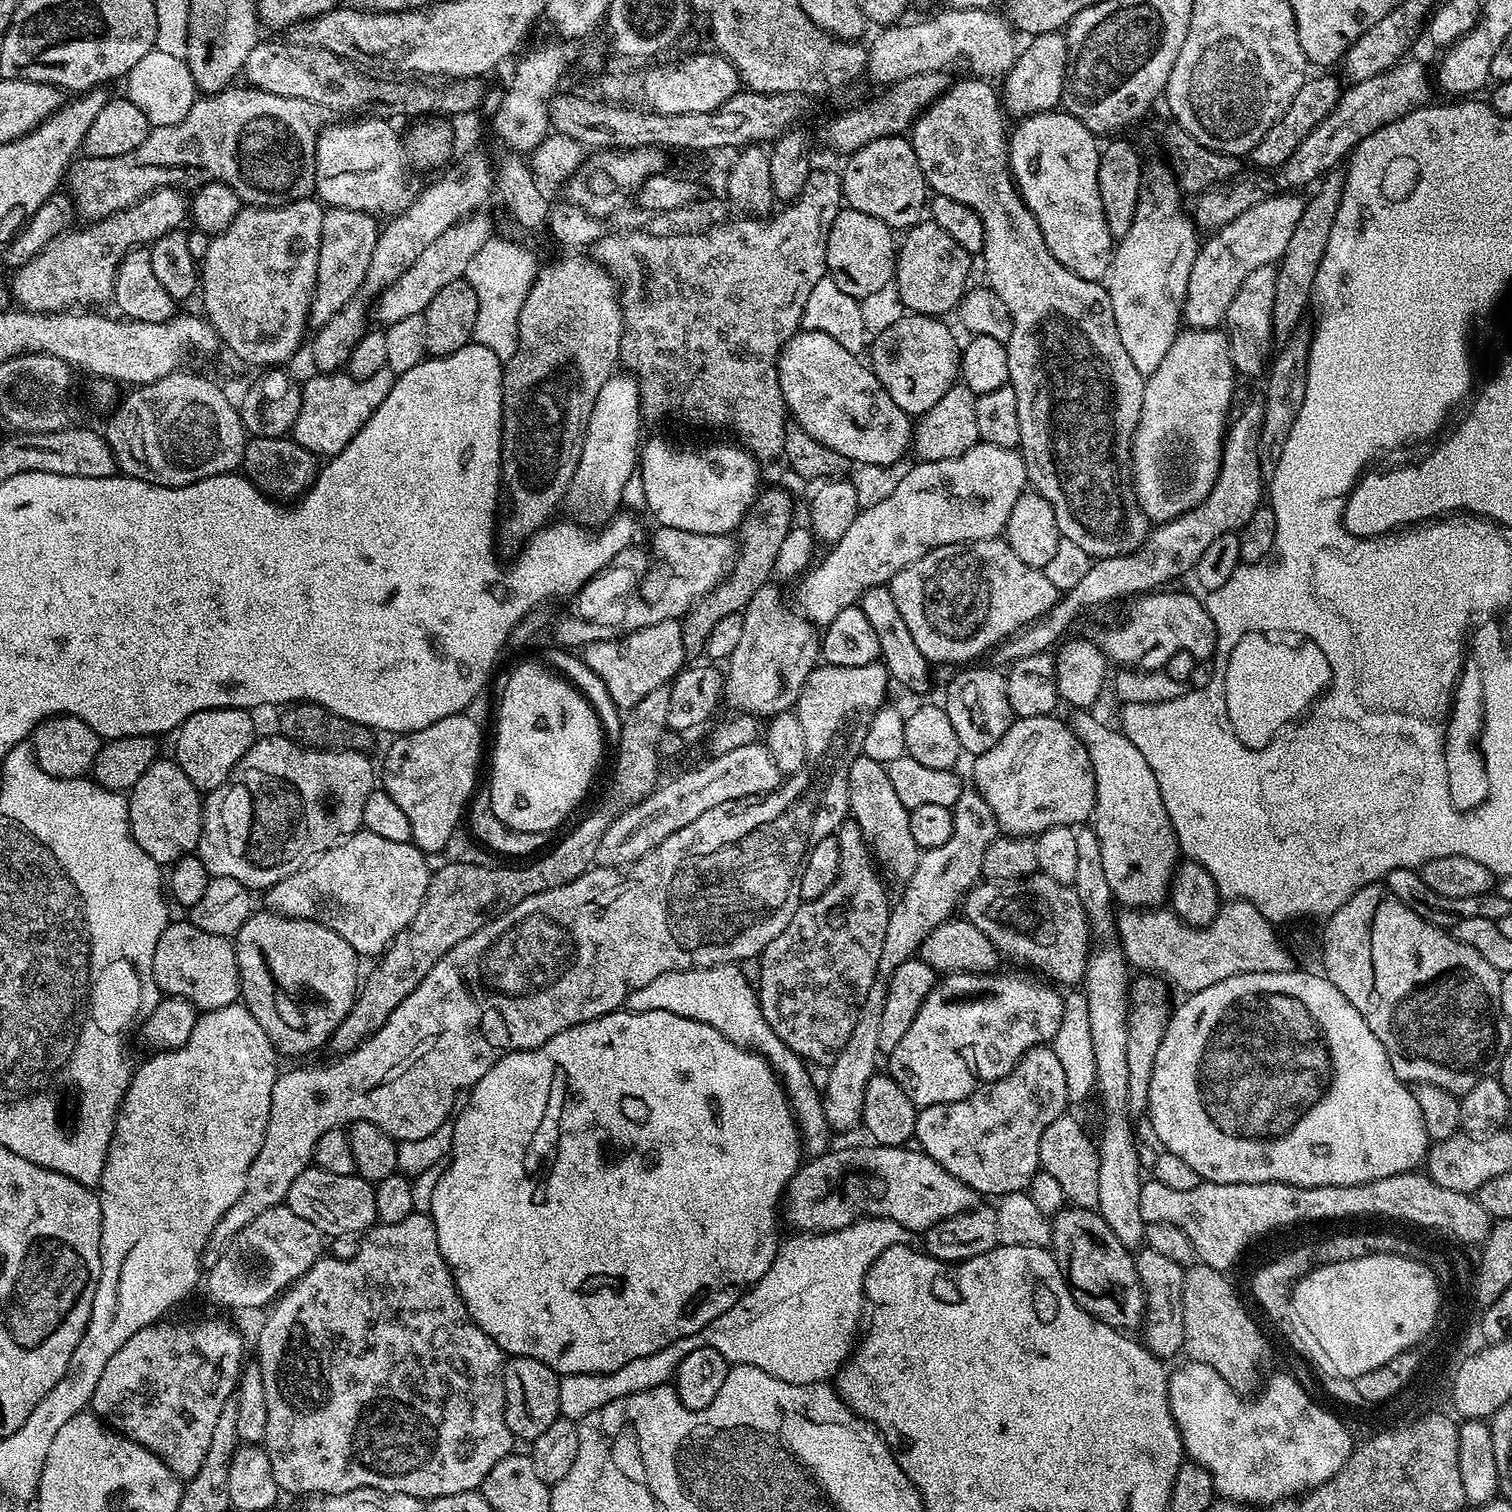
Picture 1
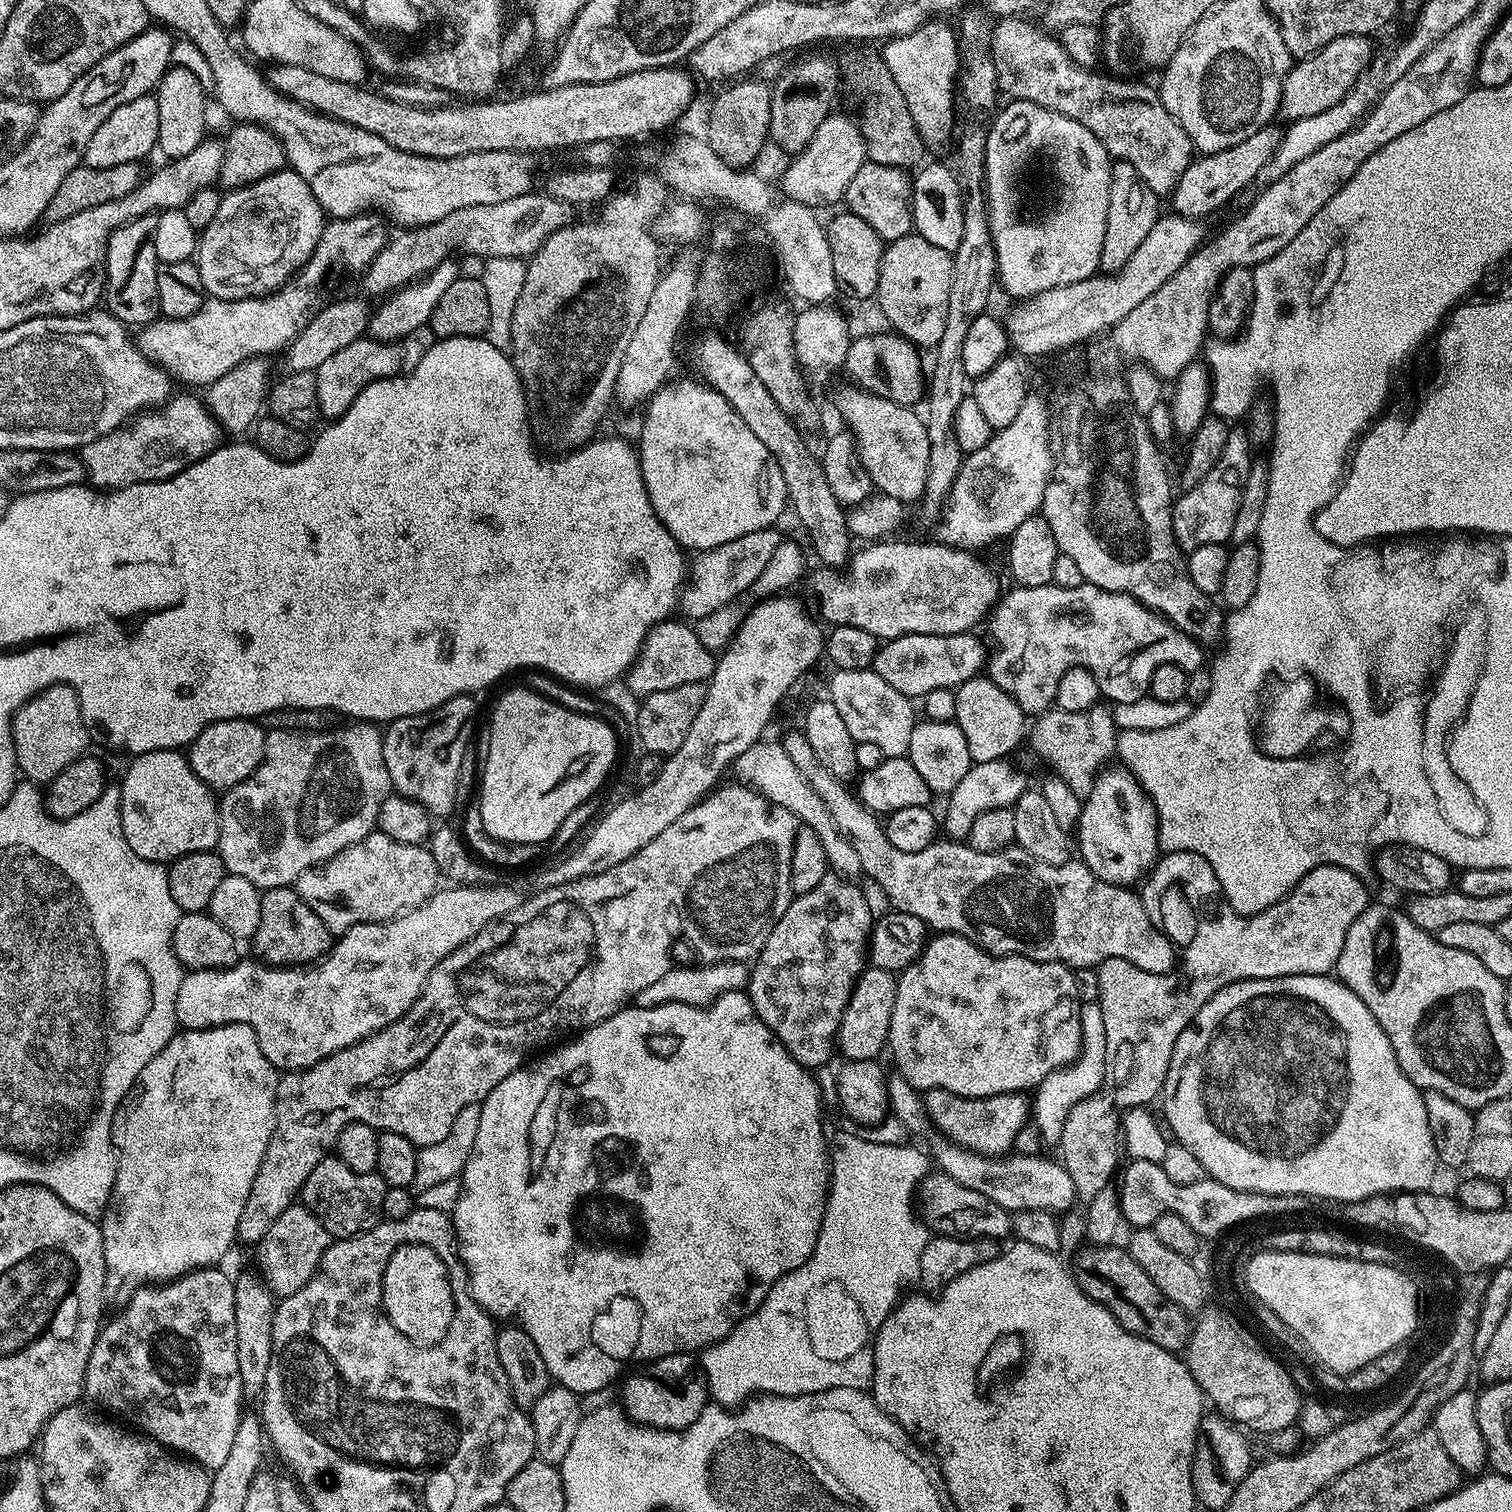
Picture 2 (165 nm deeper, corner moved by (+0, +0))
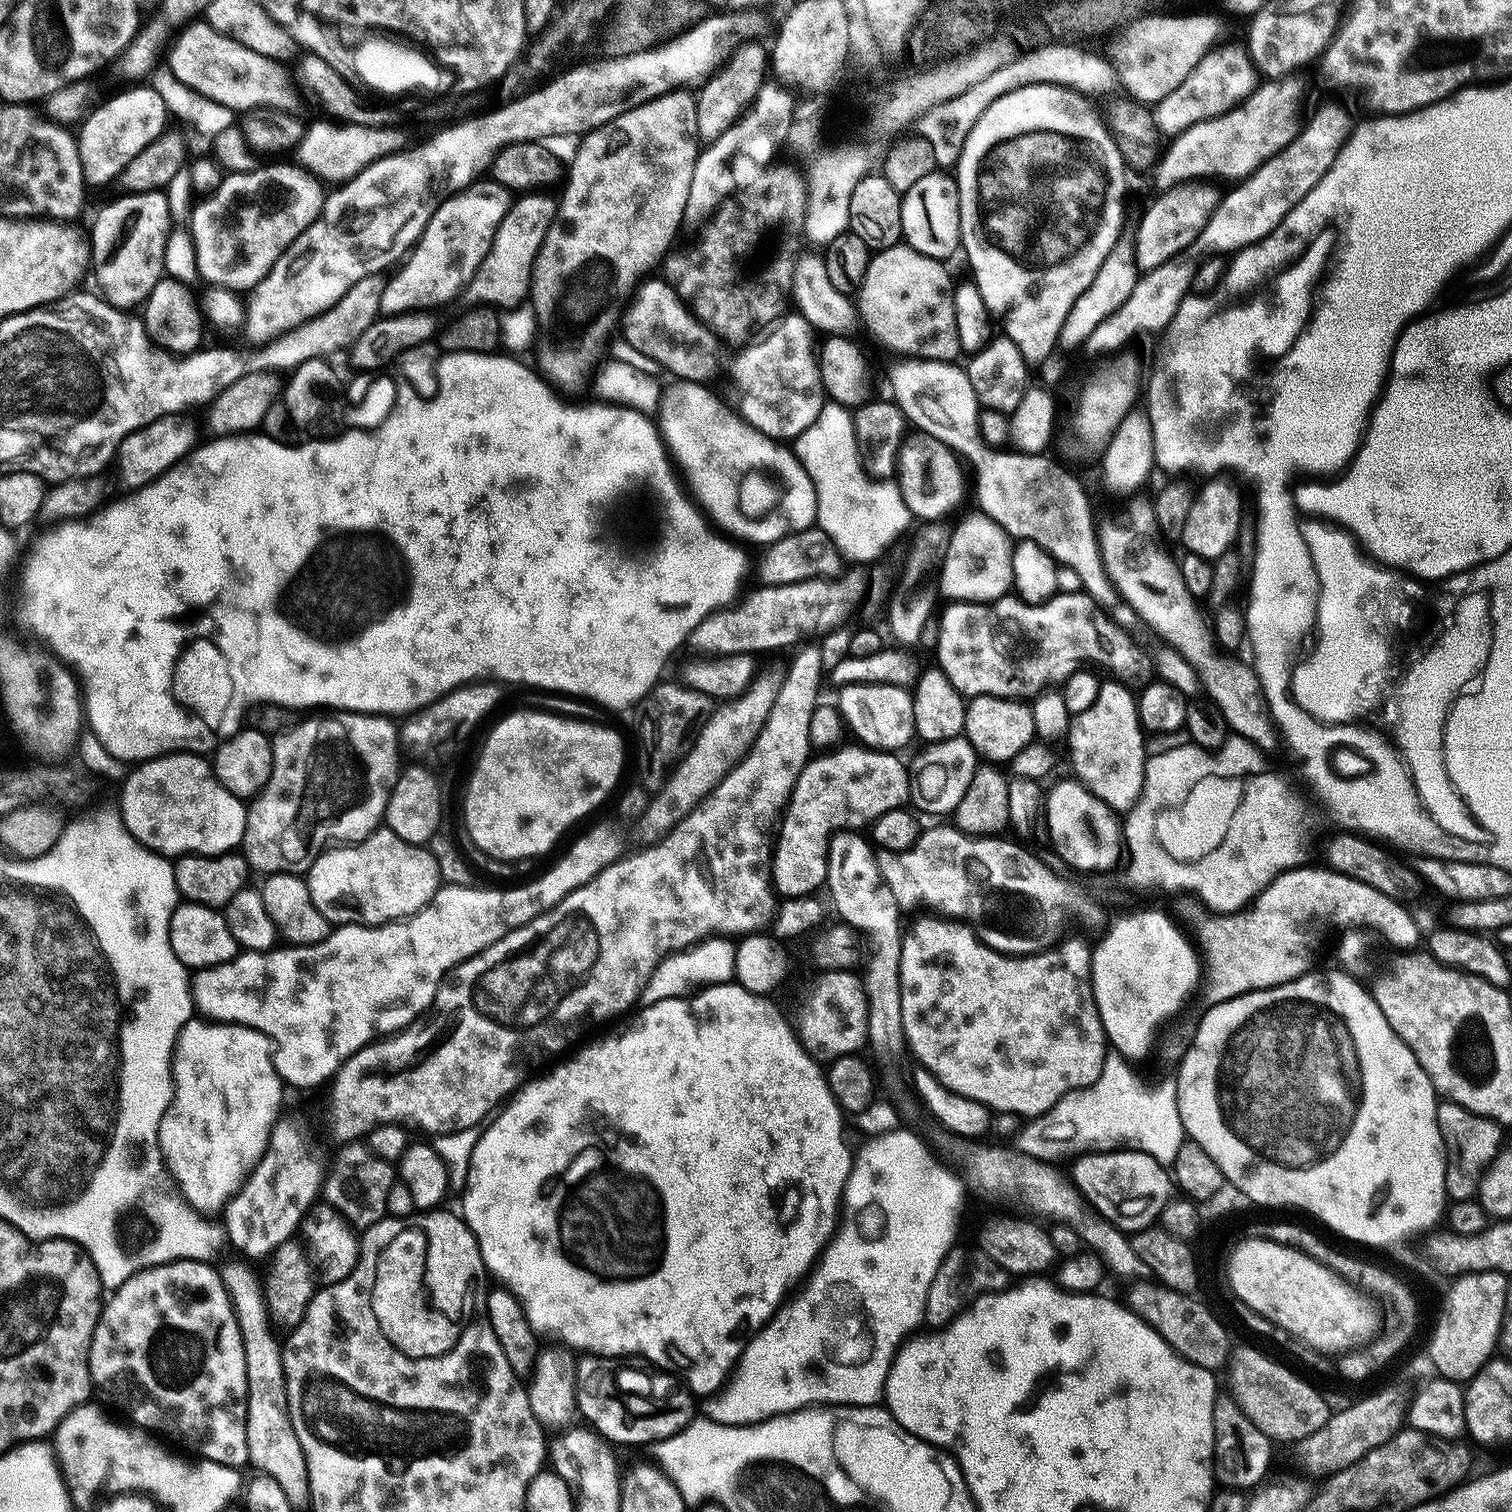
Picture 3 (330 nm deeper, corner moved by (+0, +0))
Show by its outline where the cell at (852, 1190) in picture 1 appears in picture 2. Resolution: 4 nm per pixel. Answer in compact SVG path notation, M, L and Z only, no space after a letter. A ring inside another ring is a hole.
M943 1174L924 1177L918 1189L918 1208L924 1223L933 1233L941 1236L957 1236L959 1240L1004 1242L1013 1235L1012 1216L1002 1206L998 1206L998 1202L990 1202L986 1194L978 1194L978 1190L970 1190L970 1186L962 1186L962 1182L954 1182L954 1178Z

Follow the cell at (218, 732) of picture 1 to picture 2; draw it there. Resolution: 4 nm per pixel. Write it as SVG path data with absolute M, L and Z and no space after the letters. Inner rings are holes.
M255 719L219 720L208 724L198 738L187 745L186 755L194 774L213 790L238 786L264 761L265 729Z

